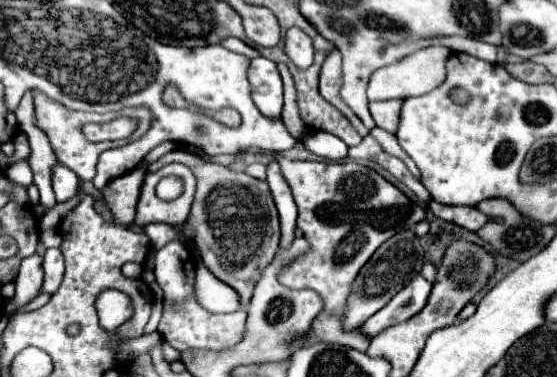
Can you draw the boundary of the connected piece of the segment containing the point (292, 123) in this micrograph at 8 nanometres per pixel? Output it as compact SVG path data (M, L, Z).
M279 64L279 72L281 72L281 78L283 78L283 86L285 86L285 106L283 106L285 126L287 126L289 134L303 140L311 132L311 128L307 126L307 122L303 122L303 118L297 110L297 92L295 92L293 76L291 76L291 72L285 64Z

